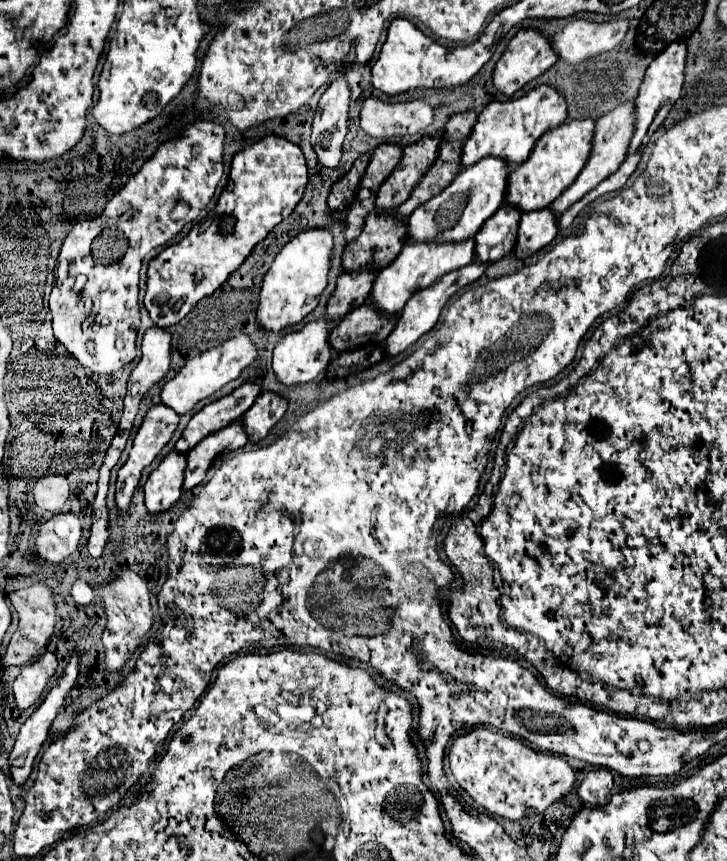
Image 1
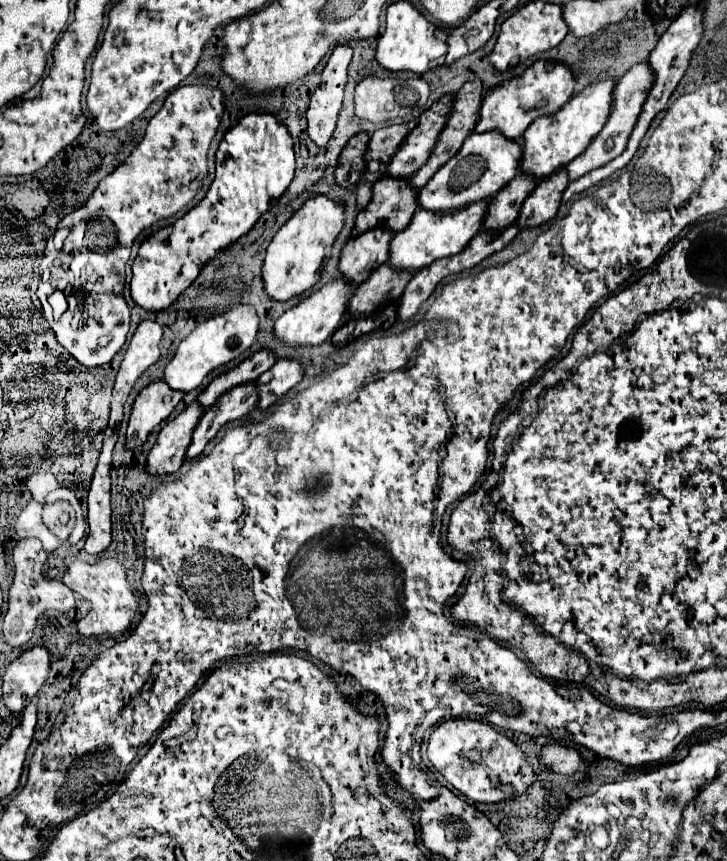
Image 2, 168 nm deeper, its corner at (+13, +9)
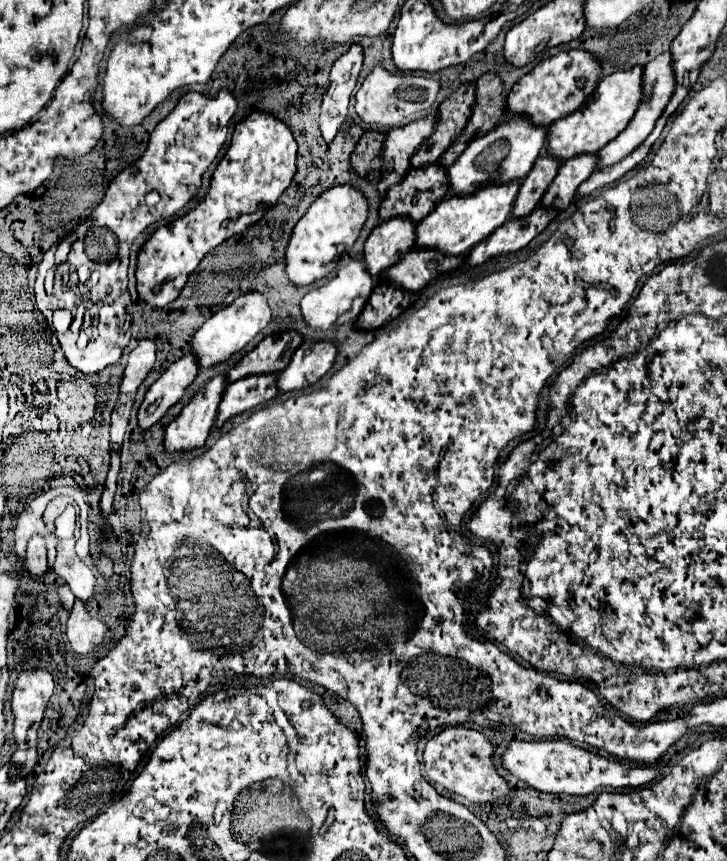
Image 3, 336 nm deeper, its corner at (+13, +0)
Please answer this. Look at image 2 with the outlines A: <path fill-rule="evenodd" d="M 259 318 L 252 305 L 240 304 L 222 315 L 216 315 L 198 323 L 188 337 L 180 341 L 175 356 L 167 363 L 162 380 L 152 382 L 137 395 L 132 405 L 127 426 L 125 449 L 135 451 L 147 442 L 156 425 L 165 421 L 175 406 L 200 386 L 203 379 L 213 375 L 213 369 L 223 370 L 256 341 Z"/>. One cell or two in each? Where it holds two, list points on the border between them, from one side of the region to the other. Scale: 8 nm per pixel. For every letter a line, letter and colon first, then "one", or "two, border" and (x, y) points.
A: two, border (161, 380), (170, 388), (180, 390), (185, 396)

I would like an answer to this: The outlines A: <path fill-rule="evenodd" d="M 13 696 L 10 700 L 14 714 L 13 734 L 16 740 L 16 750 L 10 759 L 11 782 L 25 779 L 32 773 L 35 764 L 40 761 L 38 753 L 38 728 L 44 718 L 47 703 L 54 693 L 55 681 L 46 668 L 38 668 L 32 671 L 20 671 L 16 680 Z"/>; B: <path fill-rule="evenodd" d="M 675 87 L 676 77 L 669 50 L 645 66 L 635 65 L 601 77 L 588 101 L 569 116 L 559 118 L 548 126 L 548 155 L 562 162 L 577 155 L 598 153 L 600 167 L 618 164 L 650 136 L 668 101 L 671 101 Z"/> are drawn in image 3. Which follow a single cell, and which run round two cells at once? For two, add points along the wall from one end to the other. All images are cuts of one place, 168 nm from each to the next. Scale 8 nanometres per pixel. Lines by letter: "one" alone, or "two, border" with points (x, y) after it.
A: one
B: two, border (645, 66), (642, 73), (642, 98), (636, 111), (626, 126), (598, 153)

